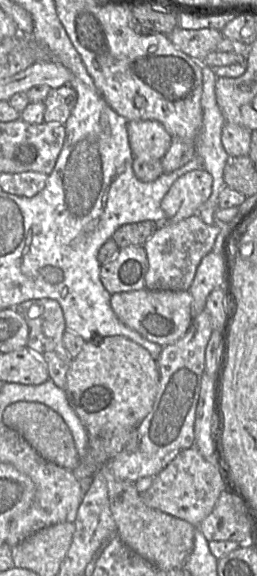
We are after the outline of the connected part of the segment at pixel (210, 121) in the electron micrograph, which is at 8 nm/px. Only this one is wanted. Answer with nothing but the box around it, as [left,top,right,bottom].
[194,64,229,225]

